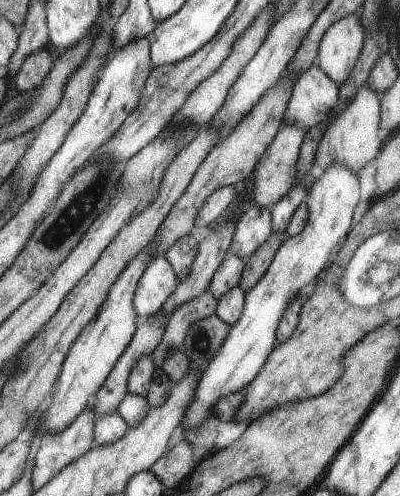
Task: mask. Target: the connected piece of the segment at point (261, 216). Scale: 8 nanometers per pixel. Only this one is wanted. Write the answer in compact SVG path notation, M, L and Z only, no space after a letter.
M256 202L254 205L248 205L236 229L229 252L245 259L246 262L250 261L258 247L262 247L272 237L273 211L262 209Z

